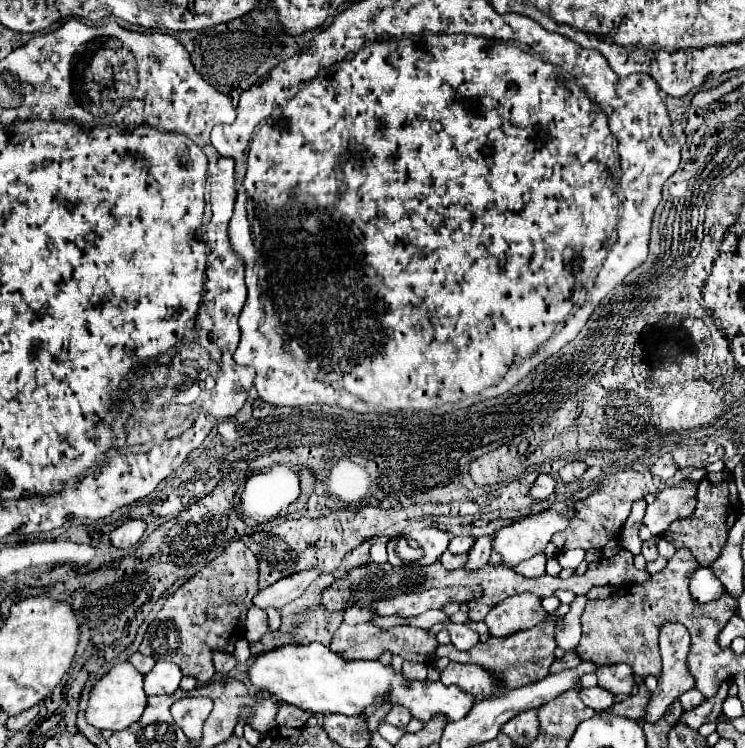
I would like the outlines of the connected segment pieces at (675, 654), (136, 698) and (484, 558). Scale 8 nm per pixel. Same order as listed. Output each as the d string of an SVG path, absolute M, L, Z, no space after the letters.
M679 622L665 624L659 634L659 646L663 656L663 672L647 706L647 722L657 722L669 704L695 686L693 676L687 672L687 652L691 648L691 636L687 628L683 628Z
M121 662L115 664L107 674L103 674L91 688L85 720L99 730L123 730L137 722L147 706L147 696L143 692L143 674L135 670L133 664Z
M481 536L475 540L471 554L469 554L469 570L477 570L481 566L485 566L489 562L489 554L491 554L491 540L493 536Z

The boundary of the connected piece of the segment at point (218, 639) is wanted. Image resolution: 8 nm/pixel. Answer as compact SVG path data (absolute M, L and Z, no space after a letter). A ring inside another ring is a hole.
M231 542L223 554L201 568L191 580L171 594L155 620L149 624L139 652L153 660L169 660L177 664L183 676L195 676L199 682L209 682L215 674L211 650L223 650L233 654L233 646L243 638L245 614L253 606L257 588L259 562L255 554L243 542ZM179 628L179 642L177 642Z

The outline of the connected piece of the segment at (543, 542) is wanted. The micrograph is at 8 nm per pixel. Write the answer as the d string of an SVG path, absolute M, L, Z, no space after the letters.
M551 508L535 516L527 516L521 522L501 528L495 534L493 550L503 556L503 562L509 566L519 564L525 558L531 558L537 552L543 552L555 532L561 532L575 518L573 508Z

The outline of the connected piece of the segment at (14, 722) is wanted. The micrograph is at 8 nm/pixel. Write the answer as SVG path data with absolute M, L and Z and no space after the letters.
M35 706L35 708L29 708L29 710L21 712L21 714L9 716L9 720L7 720L7 728L9 728L11 732L13 732L13 730L19 730L19 728L23 728L25 724L29 724L29 718L35 718L35 716L37 716L37 712L39 712L39 706Z

